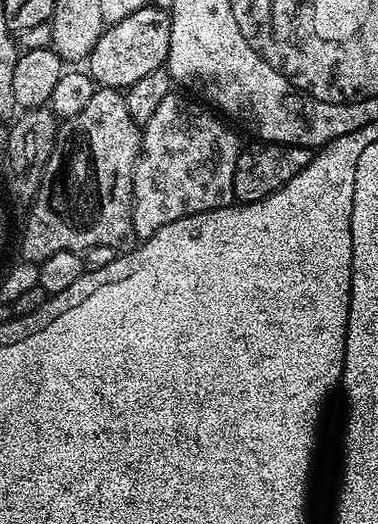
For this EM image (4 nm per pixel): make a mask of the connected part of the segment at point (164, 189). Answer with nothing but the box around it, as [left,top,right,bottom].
[132,94,242,241]

